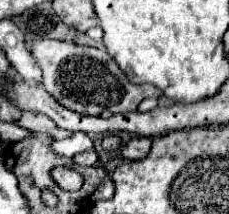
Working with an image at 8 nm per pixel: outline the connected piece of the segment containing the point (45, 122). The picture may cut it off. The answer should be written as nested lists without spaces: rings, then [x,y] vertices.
[[[25,111],[23,117],[17,121],[19,127],[25,127],[25,129],[31,129],[31,131],[39,131],[39,133],[47,133],[51,135],[53,139],[67,139],[71,137],[73,133],[67,133],[67,129],[57,129],[53,125],[53,121],[49,121],[49,117],[45,115],[37,115],[37,113],[31,113],[31,111]]]

